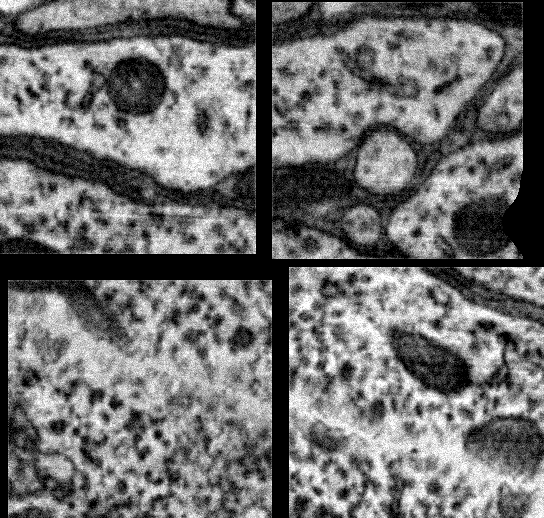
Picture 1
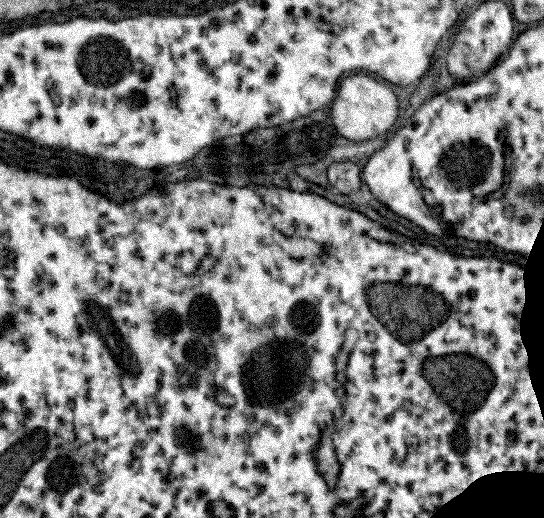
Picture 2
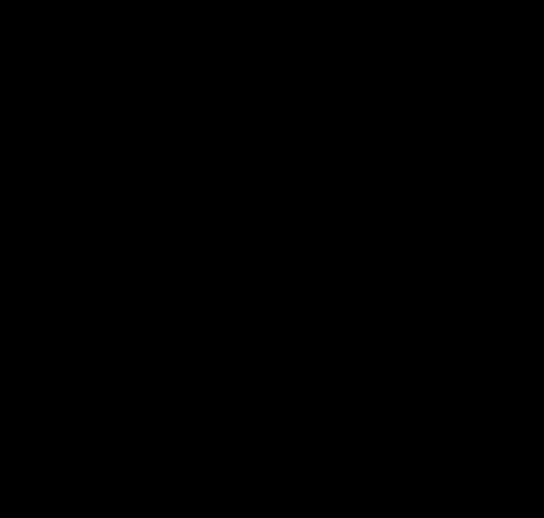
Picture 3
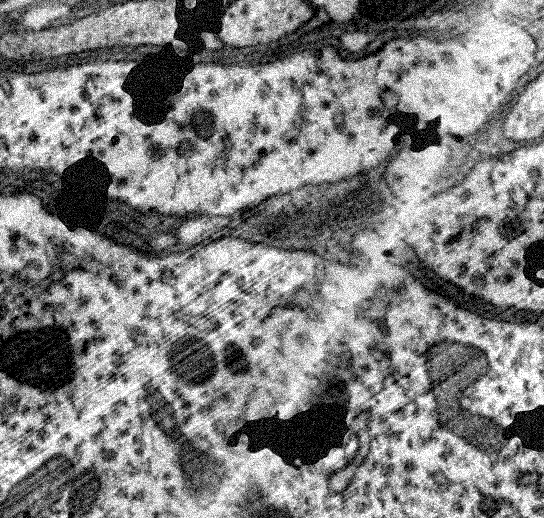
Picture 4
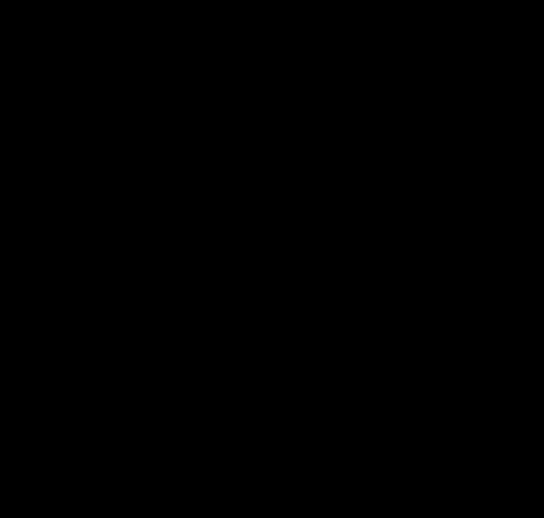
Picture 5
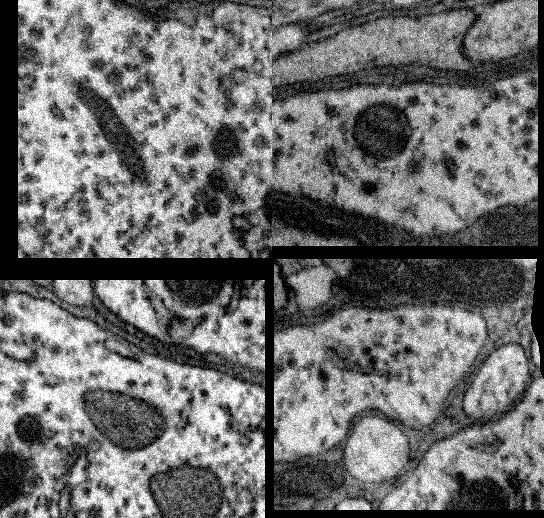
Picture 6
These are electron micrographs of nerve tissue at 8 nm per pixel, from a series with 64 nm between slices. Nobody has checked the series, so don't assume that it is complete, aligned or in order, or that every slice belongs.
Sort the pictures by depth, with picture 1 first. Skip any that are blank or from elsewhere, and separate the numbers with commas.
1, 6, 2, 4

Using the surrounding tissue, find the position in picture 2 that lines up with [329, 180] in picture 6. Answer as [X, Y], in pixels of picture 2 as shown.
[53, 113]

